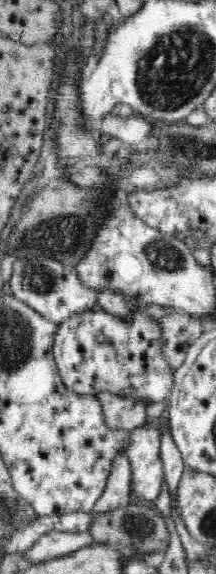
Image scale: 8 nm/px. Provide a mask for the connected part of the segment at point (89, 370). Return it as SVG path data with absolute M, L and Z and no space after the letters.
M96 308L76 312L58 324L52 356L64 388L83 397L107 391L144 402L165 400L174 385L174 369L163 355L161 324L145 314L133 314L129 324L119 317L126 315Z

